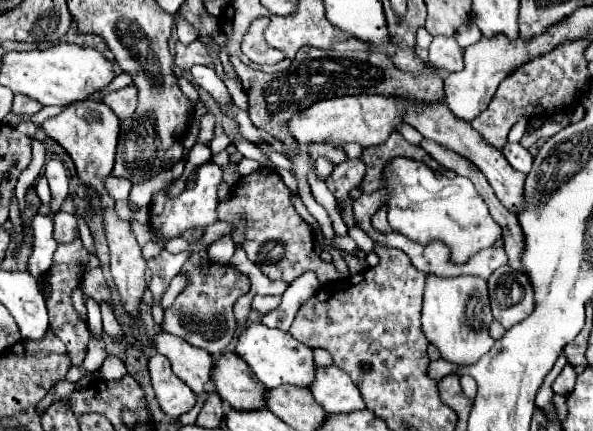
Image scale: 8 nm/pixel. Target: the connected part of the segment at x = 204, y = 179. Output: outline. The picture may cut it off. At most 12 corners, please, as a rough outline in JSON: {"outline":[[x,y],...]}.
{"outline":[[207,161],[179,197],[153,193],[149,223],[171,241],[217,219],[223,171]]}

